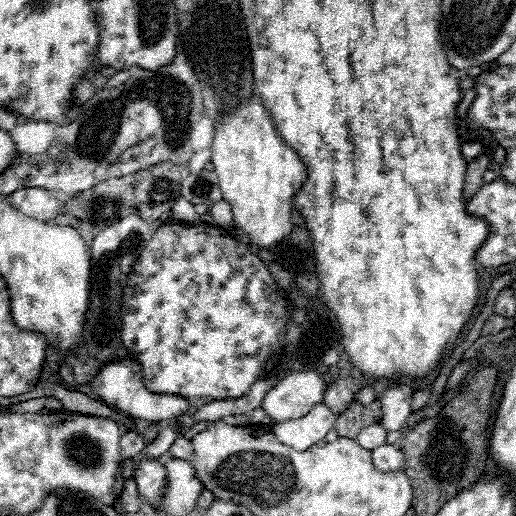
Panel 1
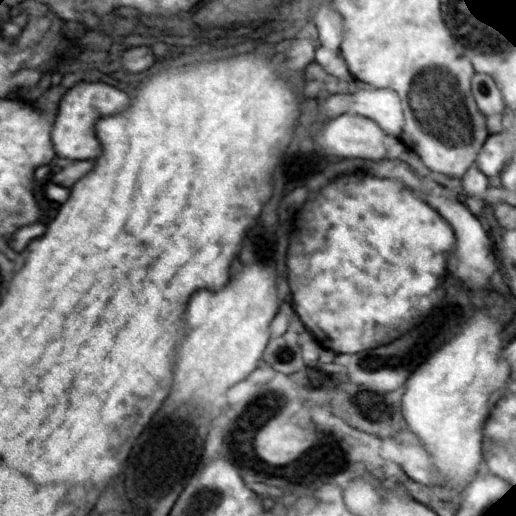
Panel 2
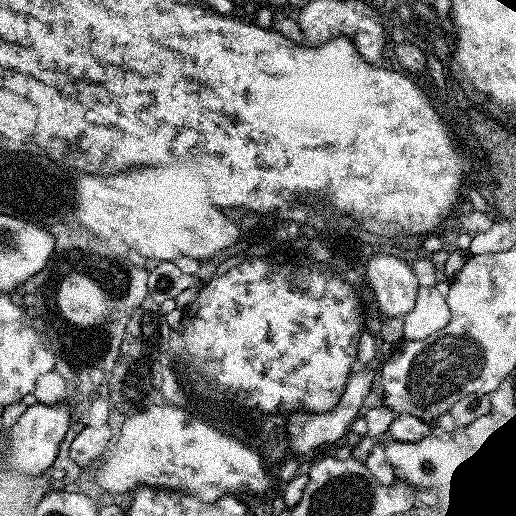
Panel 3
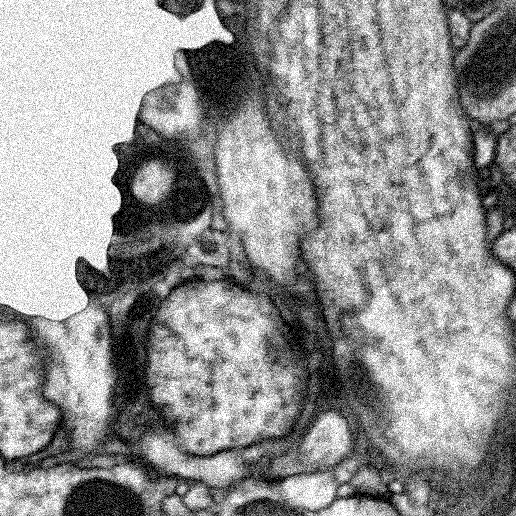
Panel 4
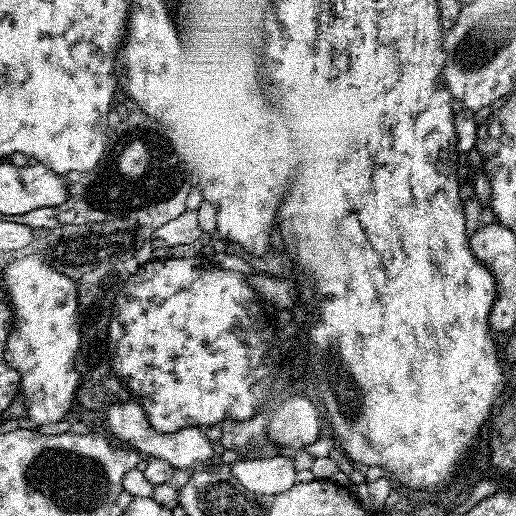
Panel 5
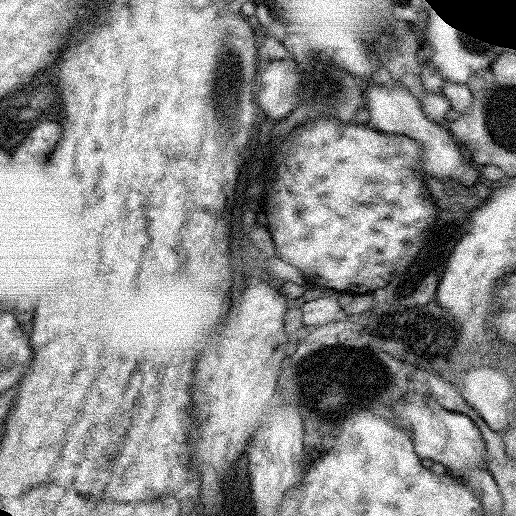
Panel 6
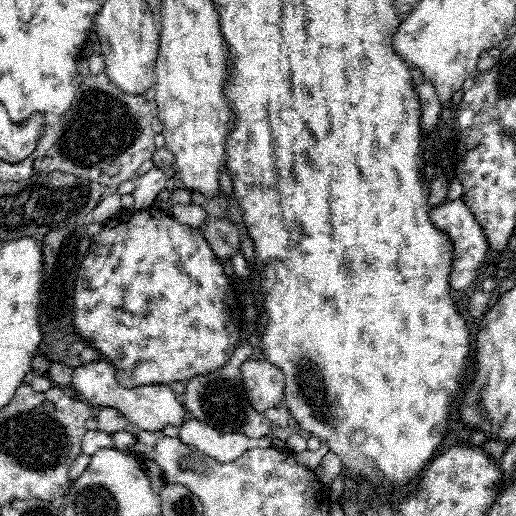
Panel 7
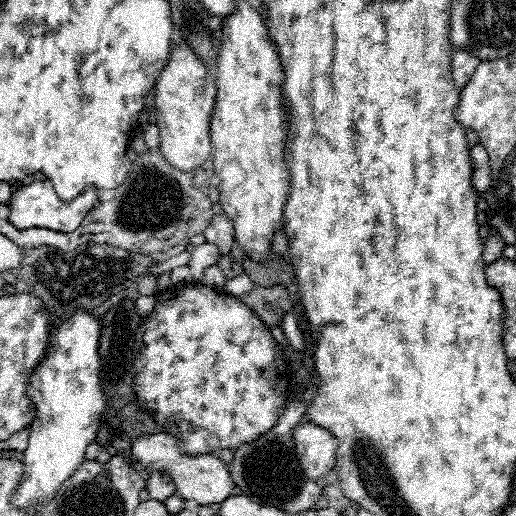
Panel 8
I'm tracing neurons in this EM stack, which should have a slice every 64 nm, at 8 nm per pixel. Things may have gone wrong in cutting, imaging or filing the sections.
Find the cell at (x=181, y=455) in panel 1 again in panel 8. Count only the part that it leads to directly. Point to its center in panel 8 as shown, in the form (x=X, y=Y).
(x=160, y=487)

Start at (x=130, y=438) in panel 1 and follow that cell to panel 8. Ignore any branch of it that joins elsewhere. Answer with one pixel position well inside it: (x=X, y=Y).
(x=150, y=511)

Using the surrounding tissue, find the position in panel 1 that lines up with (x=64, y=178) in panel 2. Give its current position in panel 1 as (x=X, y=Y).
(x=479, y=164)

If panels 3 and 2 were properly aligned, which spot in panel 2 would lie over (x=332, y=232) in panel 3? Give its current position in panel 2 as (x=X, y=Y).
(x=280, y=181)

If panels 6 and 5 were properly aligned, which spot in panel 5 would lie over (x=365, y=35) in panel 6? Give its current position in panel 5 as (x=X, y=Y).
(x=241, y=501)

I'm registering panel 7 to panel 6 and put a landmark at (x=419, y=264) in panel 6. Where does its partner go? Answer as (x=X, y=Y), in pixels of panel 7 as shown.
(x=67, y=270)

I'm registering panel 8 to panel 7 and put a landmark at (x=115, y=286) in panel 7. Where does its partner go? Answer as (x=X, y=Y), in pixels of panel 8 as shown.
(x=169, y=355)

